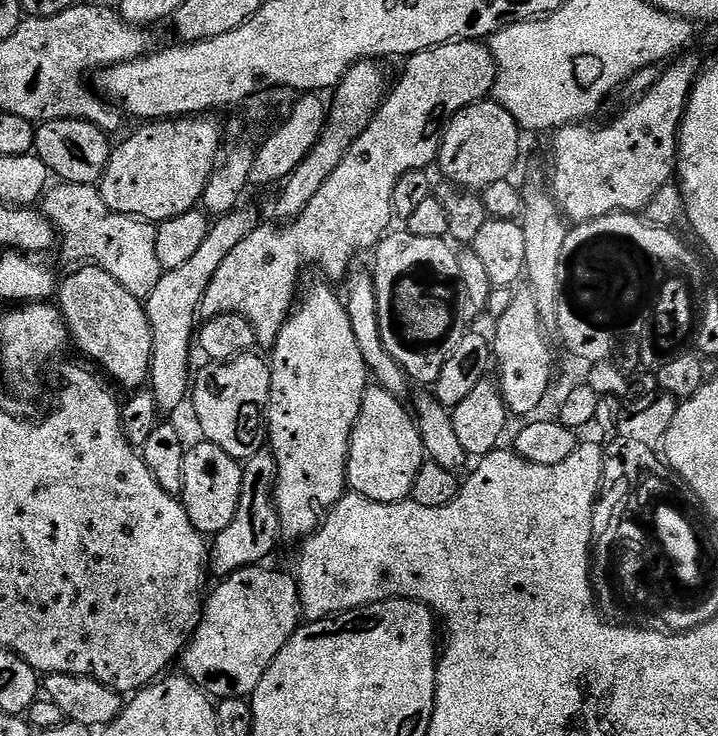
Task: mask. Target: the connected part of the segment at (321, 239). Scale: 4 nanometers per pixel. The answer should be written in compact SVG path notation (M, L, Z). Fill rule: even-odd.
M459 40L457 44L443 44L429 52L409 56L403 64L404 73L400 81L393 88L391 85L384 103L369 122L368 129L352 143L342 162L338 162L334 174L322 182L322 190L318 190L306 208L290 222L261 223L250 234L246 234L246 238L242 238L242 242L230 250L222 266L214 270L214 278L210 278L210 286L206 286L206 294L200 303L201 317L220 316L223 312L239 314L246 318L246 322L250 322L257 345L261 349L264 347L264 350L271 349L297 303L296 287L300 284L300 271L307 264L317 264L329 276L329 281L343 281L353 267L352 259L359 252L371 253L389 231L388 223L394 220L392 199L398 178L410 170L427 169L427 164L435 165L440 154L440 137L448 121L466 106L485 99L496 84L496 60L492 57L491 47L484 42Z

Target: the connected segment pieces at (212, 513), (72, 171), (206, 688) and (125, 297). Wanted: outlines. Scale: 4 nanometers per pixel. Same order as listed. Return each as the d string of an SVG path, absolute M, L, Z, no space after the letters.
M199 442L184 454L184 494L182 503L190 522L205 534L215 534L226 530L234 522L238 510L238 498L242 494L241 461L230 458L226 450L207 442Z
M45 120L36 128L34 155L65 184L99 185L114 147L109 133L85 120Z
M268 567L239 568L238 571L223 577L219 581L220 585L213 592L211 589L210 595L205 599L200 624L182 653L183 675L193 680L202 691L217 701L251 697L258 682L262 682L262 674L270 670L282 646L286 646L288 639L295 634L302 623L300 585L289 573L287 576L284 572L275 572Z
M80 266L58 284L58 307L68 326L71 343L77 344L96 364L101 364L122 387L140 390L148 384L152 339L145 305L106 270Z

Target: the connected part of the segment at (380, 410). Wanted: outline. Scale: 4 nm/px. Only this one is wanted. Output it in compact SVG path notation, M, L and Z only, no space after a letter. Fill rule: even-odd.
M370 386L362 398L362 410L356 419L352 431L352 441L348 447L348 488L370 498L374 502L397 504L399 500L411 497L414 478L418 478L418 470L426 463L424 443L416 425L413 413L404 409L405 401L399 396L382 390L379 386Z

